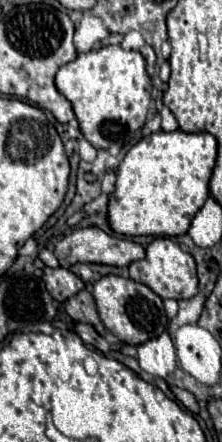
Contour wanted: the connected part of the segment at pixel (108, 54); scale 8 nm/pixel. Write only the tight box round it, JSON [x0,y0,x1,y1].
[56,46,152,148]

